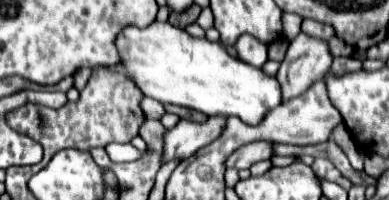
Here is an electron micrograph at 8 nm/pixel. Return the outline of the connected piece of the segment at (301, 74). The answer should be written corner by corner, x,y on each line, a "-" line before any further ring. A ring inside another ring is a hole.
300,33
288,47
288,53
278,69
276,79
282,85
284,101
304,93
320,75
330,71
332,65
330,45
322,39

